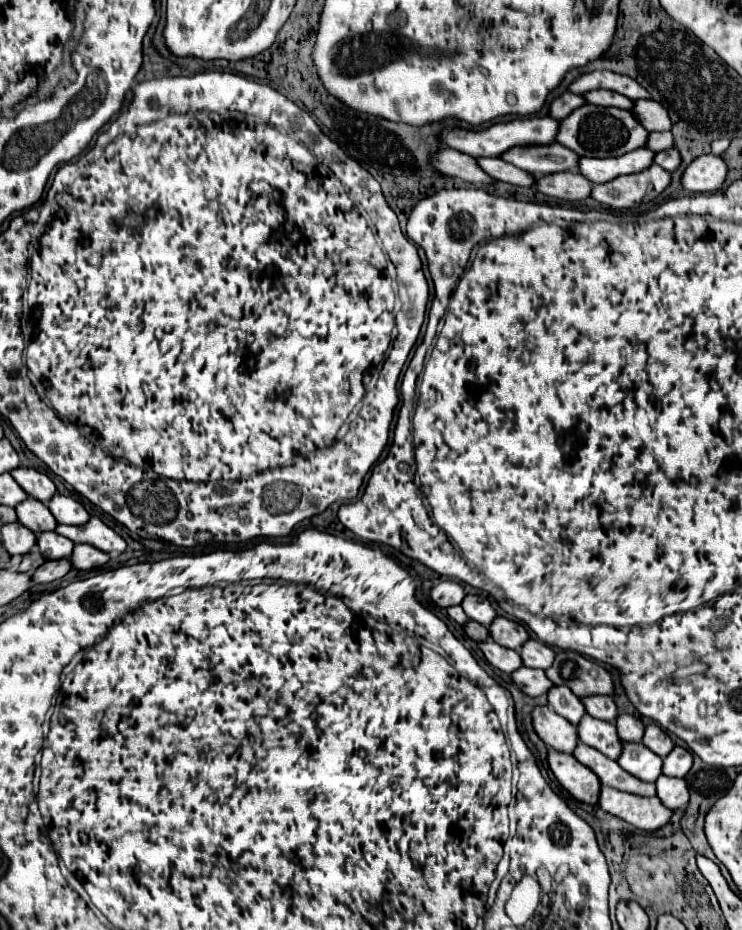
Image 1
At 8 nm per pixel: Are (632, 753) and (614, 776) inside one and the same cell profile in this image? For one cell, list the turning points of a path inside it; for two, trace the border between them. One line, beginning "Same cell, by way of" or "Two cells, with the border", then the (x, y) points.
Two cells, with the border (617, 761), (619, 763), (619, 766), (623, 768), (624, 771), (628, 772), (628, 775), (633, 775), (636, 779), (642, 780), (644, 783), (655, 783)

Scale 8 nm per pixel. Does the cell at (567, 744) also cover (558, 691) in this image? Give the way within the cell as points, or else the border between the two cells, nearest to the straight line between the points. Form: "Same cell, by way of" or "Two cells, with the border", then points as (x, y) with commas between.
Two cells, with the border (548, 705), (555, 712), (557, 712), (559, 716), (563, 716), (565, 720), (568, 720), (569, 722), (571, 722), (571, 724), (574, 724), (577, 727)

